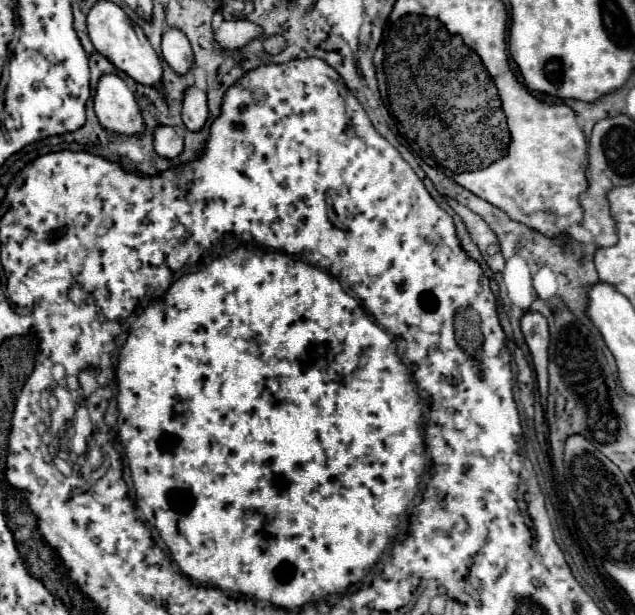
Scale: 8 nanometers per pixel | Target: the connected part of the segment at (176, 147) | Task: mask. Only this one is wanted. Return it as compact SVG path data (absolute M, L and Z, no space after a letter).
M159 124L153 132L153 146L155 146L155 152L159 156L175 158L183 150L183 138L175 132L173 126Z

